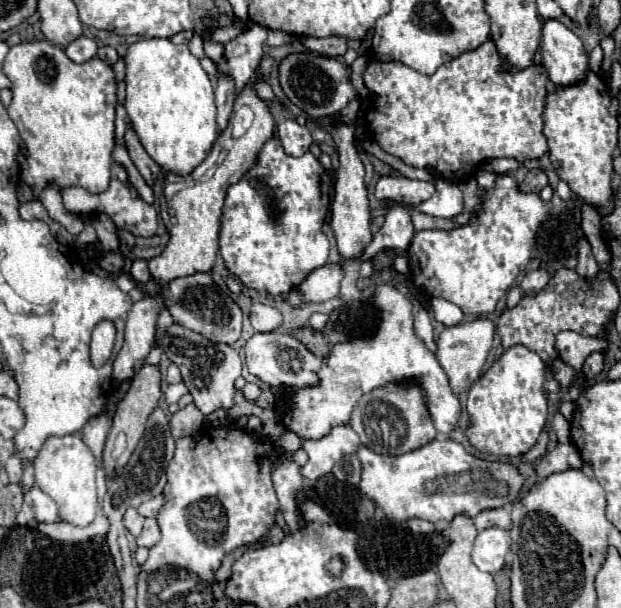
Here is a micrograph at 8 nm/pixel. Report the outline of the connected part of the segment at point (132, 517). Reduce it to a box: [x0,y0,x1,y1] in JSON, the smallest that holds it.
[123,508,143,536]

